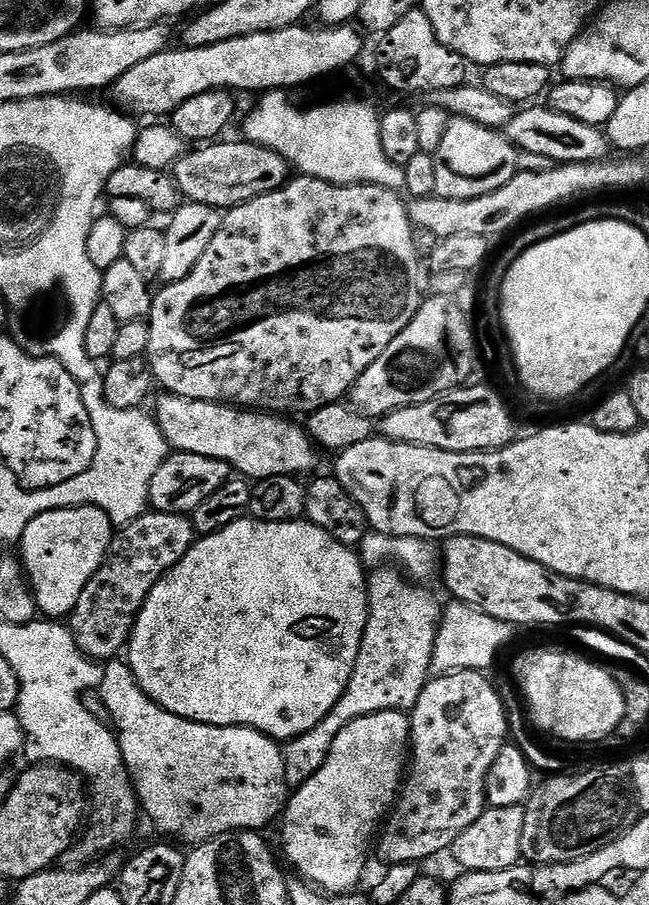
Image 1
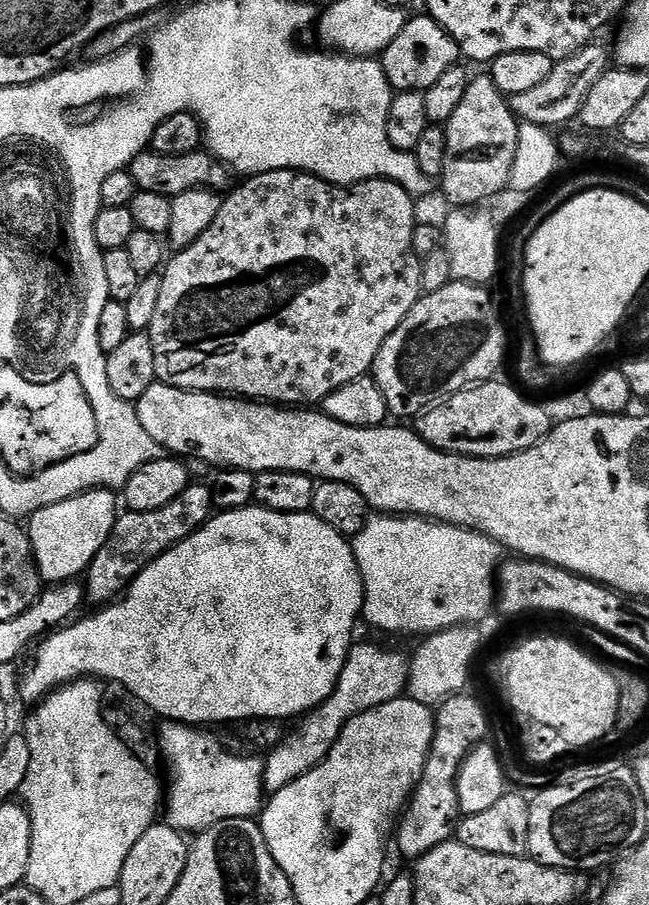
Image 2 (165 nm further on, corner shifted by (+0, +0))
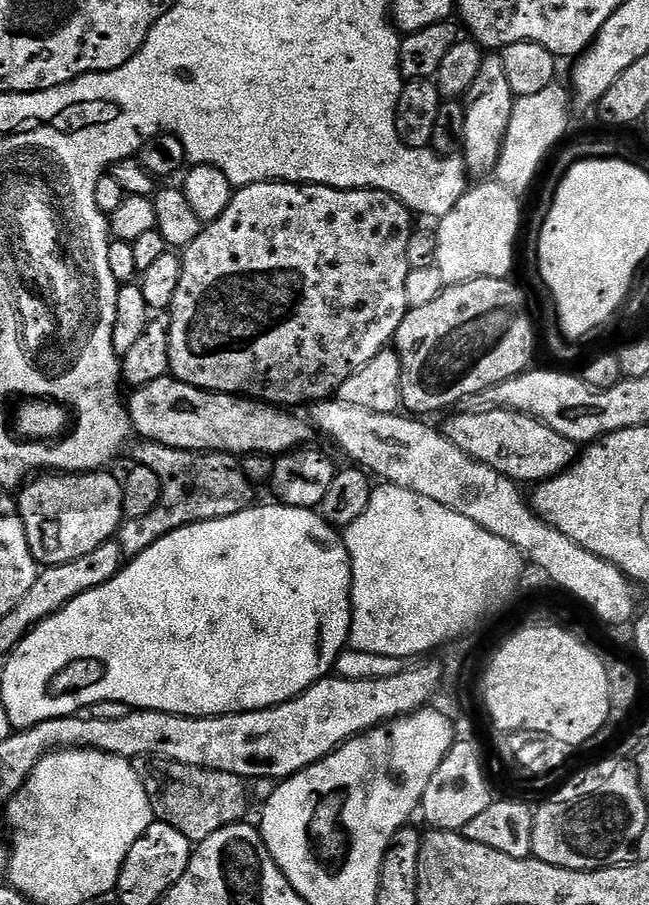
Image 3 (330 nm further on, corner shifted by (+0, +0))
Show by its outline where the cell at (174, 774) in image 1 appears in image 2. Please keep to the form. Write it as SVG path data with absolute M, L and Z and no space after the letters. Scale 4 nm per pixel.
M164 722L161 723L160 732L158 731L158 743L160 745L160 755L163 763L168 763L168 784L166 780L166 812L168 808L168 816L166 816L166 822L172 828L178 829L178 831L185 834L199 834L204 831L205 828L212 828L216 824L221 824L227 820L250 820L259 817L265 803L266 793L264 791L264 760L261 757L256 756L239 756L236 752L231 752L230 749L224 748L224 744L216 736L211 736L211 731L201 730L196 726L189 726L179 722Z

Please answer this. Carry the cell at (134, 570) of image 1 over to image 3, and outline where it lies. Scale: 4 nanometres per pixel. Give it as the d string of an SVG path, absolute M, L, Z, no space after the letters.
M141 439L132 456L137 465L147 466L158 474L162 482L162 494L158 506L146 514L146 518L125 519L114 539L122 546L122 554L131 558L150 550L154 542L166 538L187 524L210 522L218 518L244 512L257 503L257 485L246 478L240 465L241 457L230 452L191 452L178 450L152 440Z

